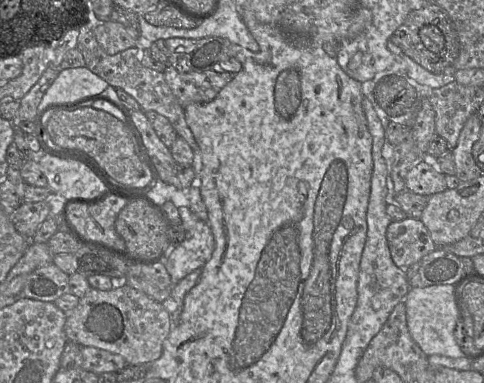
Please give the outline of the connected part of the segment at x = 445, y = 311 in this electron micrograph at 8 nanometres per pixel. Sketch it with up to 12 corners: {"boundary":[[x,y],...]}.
{"boundary":[[452,285],[411,287],[410,335],[427,356],[463,357]]}

